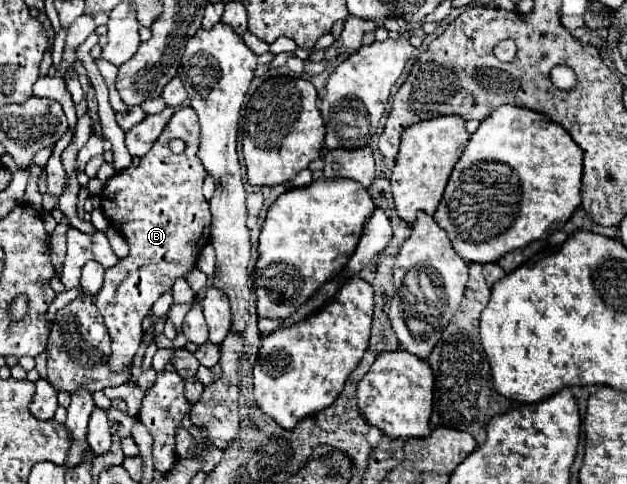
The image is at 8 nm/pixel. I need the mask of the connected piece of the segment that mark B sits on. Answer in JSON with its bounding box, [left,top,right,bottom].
[94,107,210,369]

